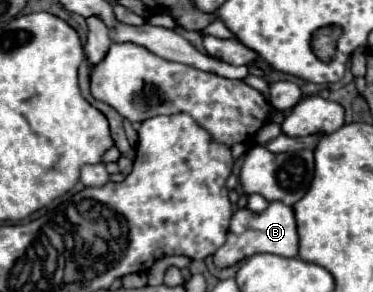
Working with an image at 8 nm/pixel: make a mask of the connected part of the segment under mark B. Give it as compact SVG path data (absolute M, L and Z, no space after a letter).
M274 201L268 209L260 215L250 213L248 209L240 209L234 213L230 221L228 241L214 253L216 267L230 267L254 253L278 253L282 257L296 257L298 255L298 233L296 233L296 219L294 209Z

